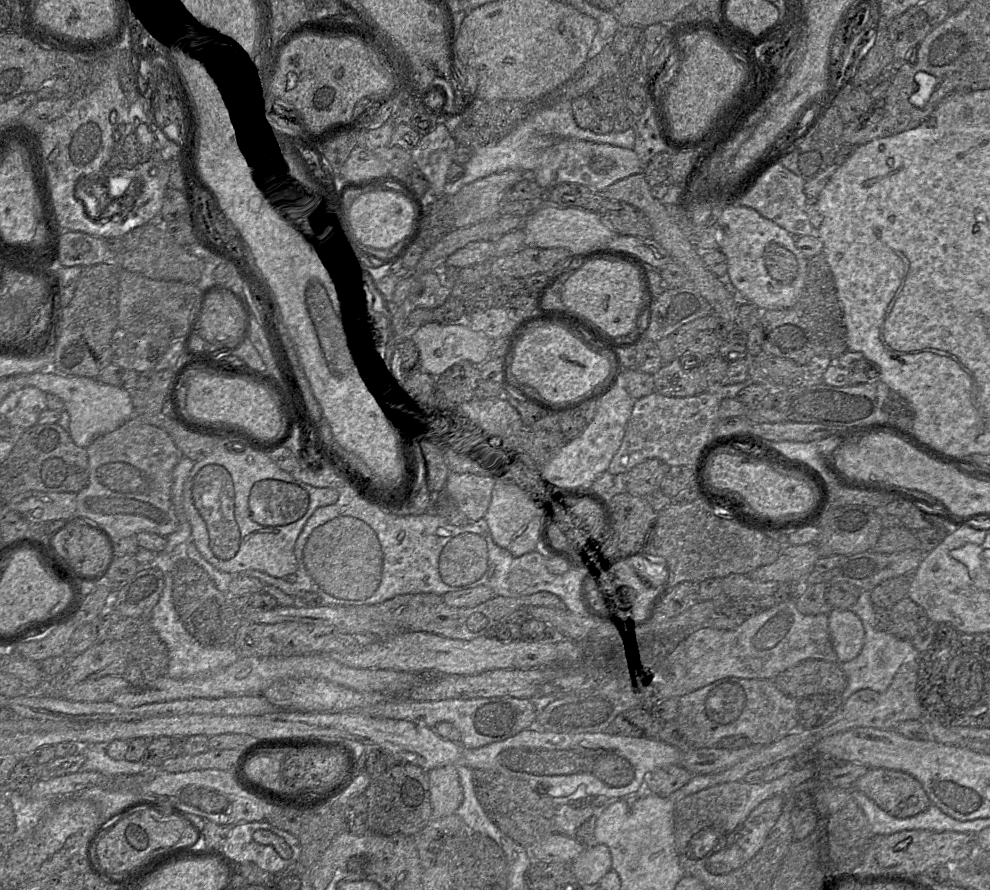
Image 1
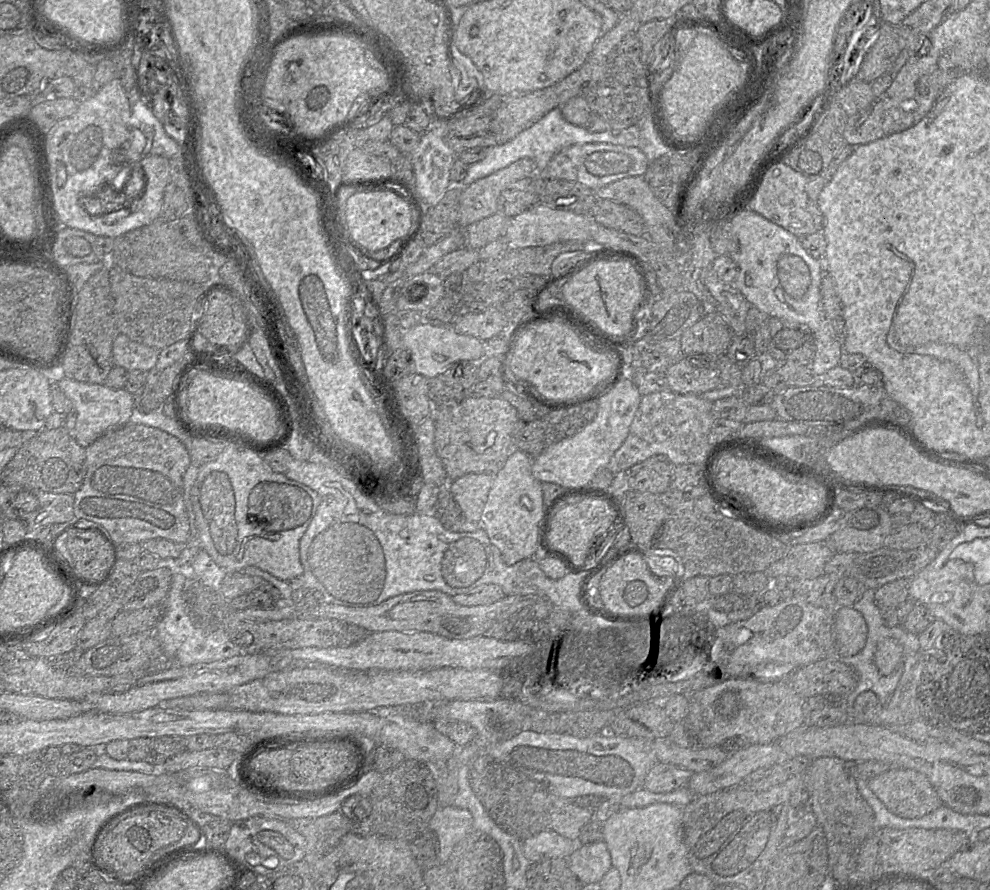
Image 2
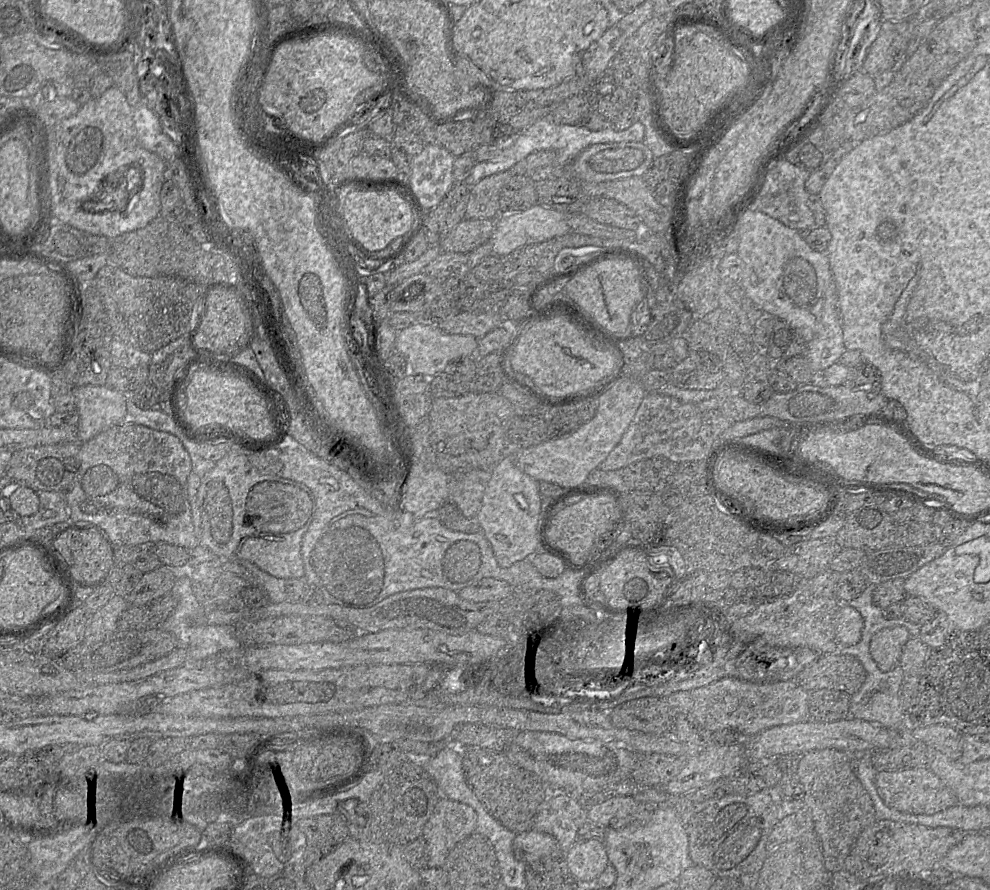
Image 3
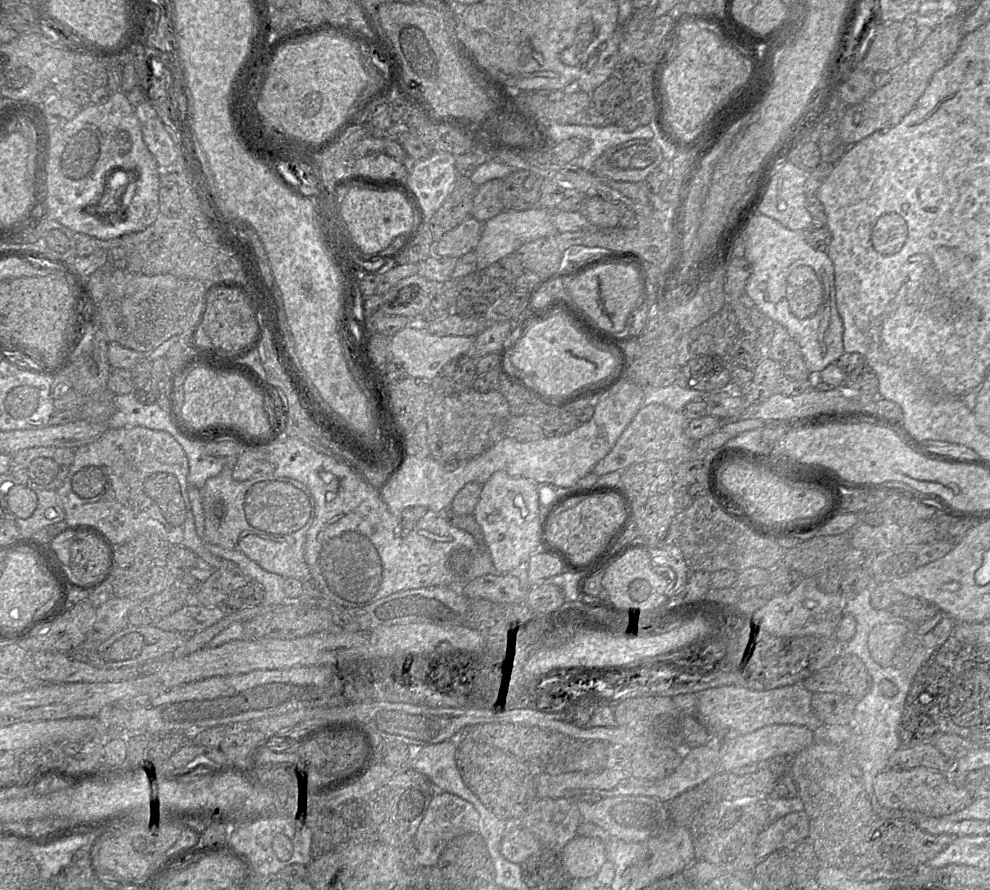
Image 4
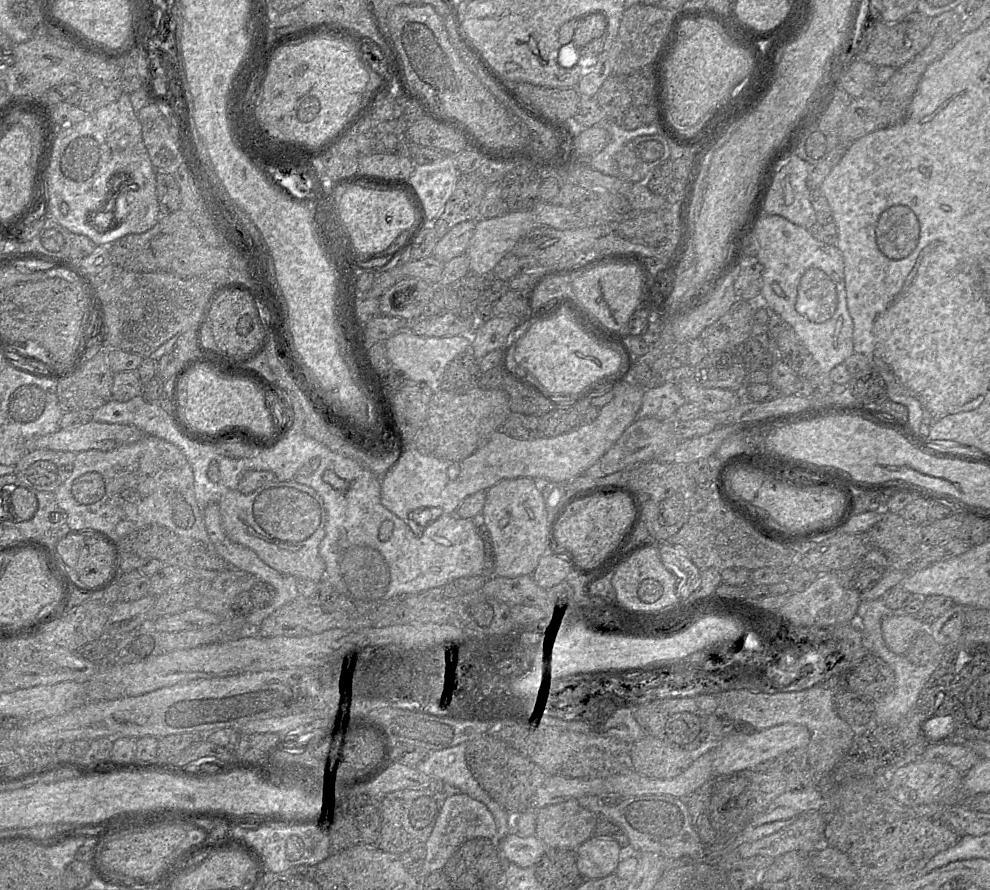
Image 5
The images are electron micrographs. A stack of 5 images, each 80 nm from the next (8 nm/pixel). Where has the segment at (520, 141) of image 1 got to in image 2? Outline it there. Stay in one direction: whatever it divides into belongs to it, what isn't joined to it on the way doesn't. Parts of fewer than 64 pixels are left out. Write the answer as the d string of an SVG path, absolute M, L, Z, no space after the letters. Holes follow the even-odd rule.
M555 108L535 124L519 133L511 141L495 147L479 147L488 148L486 157L477 163L469 165L467 175L463 181L453 183L452 186L468 187L473 182L504 169L523 158L531 159L536 163L538 174L538 171L543 170L549 161L563 149L587 143L611 143L639 148L639 126L635 123L623 131L609 129L603 133L591 133L585 127L578 127L567 122L562 116L561 109Z

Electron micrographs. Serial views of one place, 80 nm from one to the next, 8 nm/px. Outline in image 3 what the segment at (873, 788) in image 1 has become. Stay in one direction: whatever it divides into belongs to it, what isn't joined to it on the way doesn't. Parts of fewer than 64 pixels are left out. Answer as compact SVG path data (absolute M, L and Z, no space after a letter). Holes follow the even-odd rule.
M928 767L879 772L876 775L876 787L887 806L905 813L935 814L959 804L955 793Z

